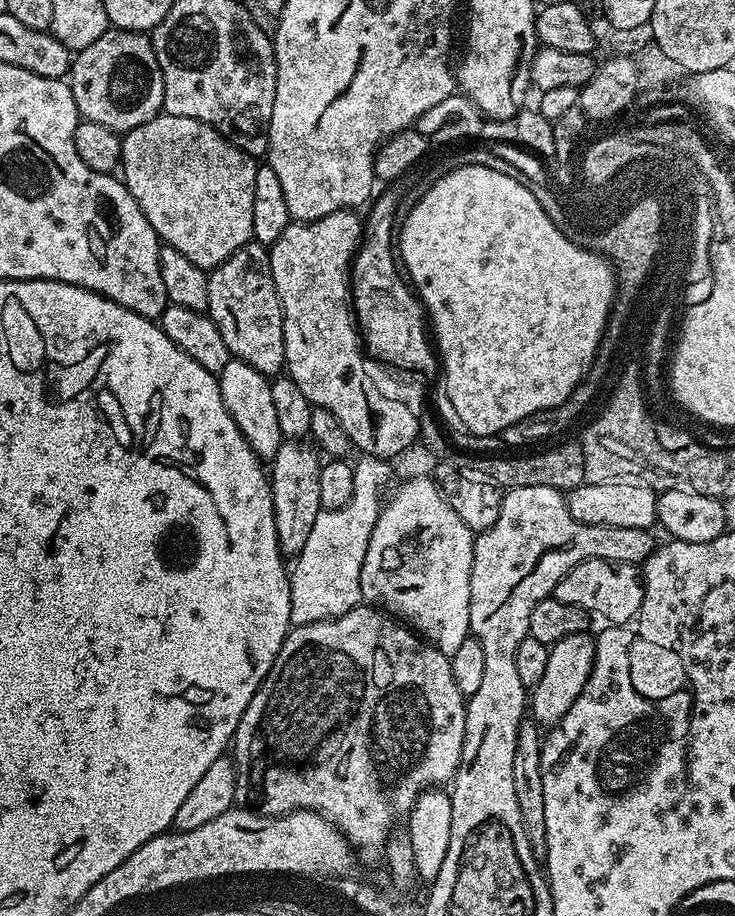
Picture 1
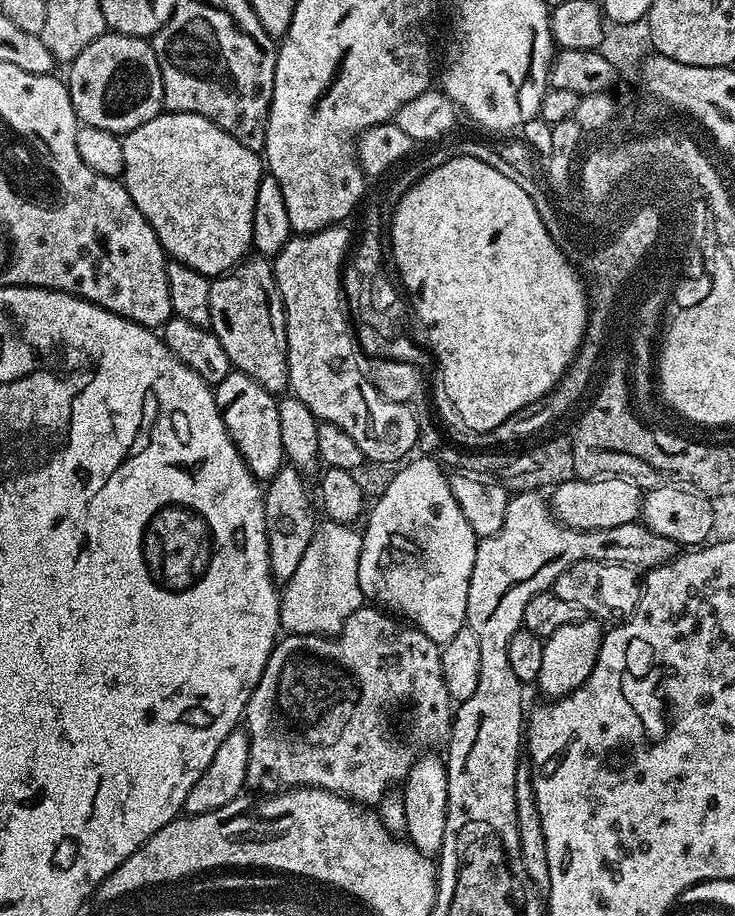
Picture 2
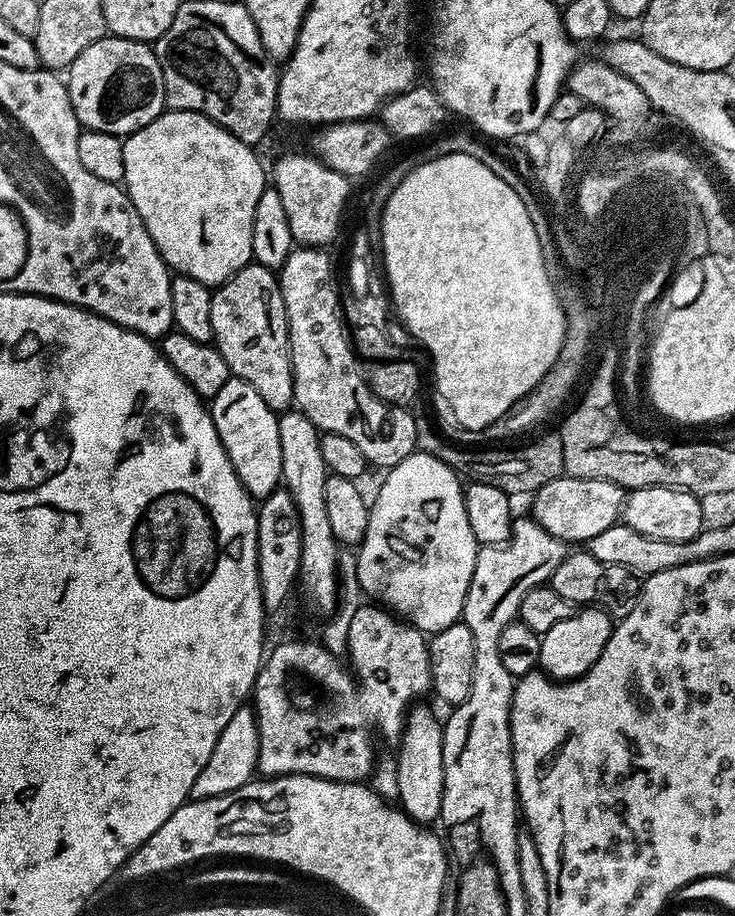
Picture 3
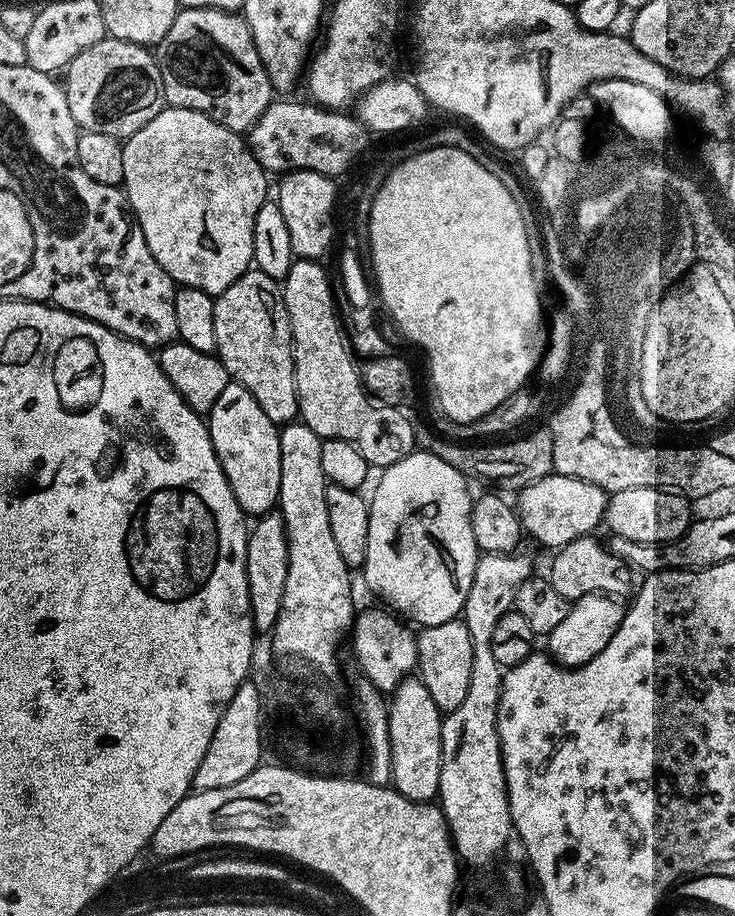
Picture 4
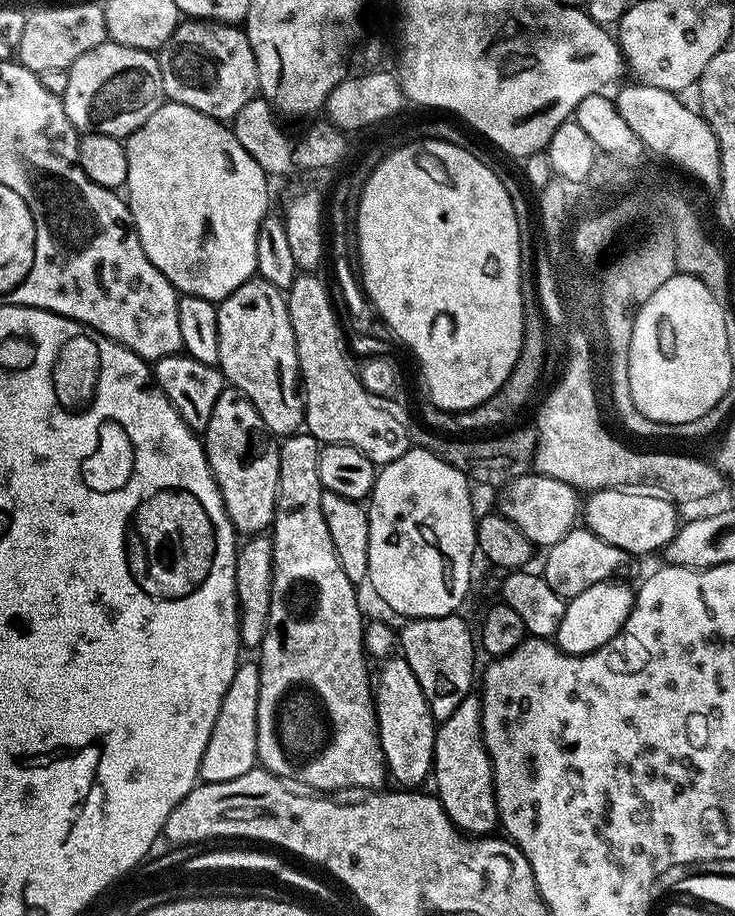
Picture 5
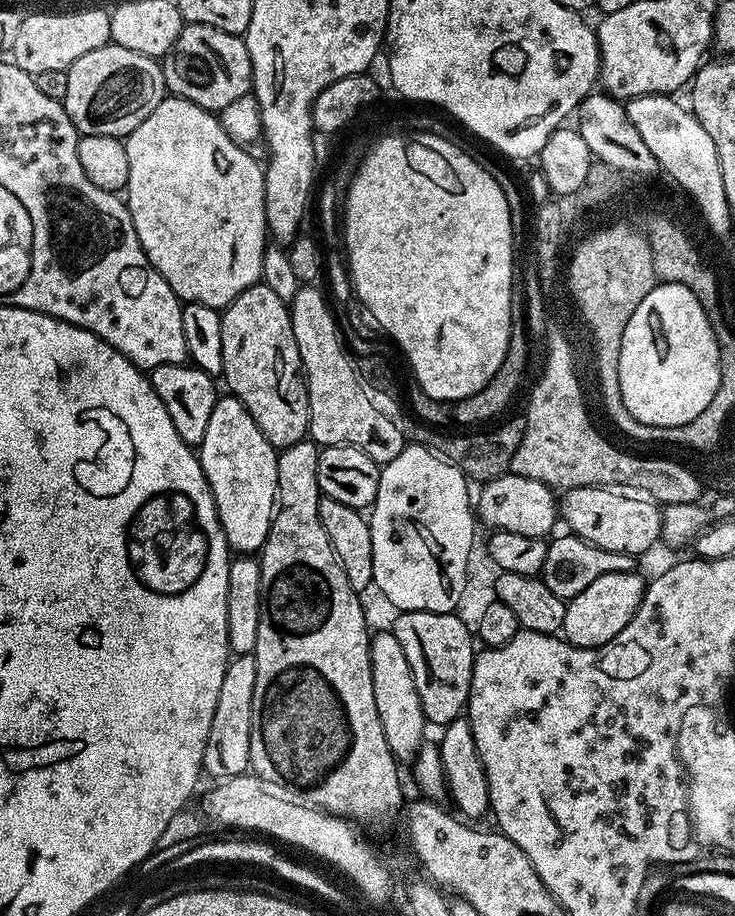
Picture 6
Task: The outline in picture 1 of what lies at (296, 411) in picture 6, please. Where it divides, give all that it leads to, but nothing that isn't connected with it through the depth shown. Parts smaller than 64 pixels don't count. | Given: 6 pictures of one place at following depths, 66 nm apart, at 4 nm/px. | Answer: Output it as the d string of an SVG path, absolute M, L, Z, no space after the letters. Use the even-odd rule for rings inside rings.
M243 244L230 258L208 272L207 314L218 326L222 342L233 357L258 370L262 375L275 378L285 371L284 312L274 286L270 270L269 249L263 244Z

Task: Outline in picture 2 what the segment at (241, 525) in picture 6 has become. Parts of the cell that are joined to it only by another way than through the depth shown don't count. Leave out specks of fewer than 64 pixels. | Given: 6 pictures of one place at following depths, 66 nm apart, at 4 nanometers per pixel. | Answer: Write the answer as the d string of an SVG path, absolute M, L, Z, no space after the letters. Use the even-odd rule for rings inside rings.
M235 370L226 378L222 378L222 382L215 385L214 391L216 403L220 405L224 413L226 430L236 444L236 449L242 454L246 466L256 475L257 481L271 480L272 476L278 474L278 470L285 467L286 464L286 457L282 450L282 430L278 430L277 397L273 393L267 392L262 386L258 386L258 382L254 382L254 378Z

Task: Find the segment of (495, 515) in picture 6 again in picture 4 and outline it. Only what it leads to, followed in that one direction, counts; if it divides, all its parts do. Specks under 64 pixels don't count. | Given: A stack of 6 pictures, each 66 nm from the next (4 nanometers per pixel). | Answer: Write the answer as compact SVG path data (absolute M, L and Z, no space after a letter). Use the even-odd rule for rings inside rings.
M555 474L543 476L540 480L533 480L531 484L525 484L519 490L521 491L520 497L514 500L514 507L520 518L521 529L527 535L529 532L538 543L545 544L549 550L566 546L570 542L574 542L574 538L582 538L595 533L597 531L595 528L601 527L609 497L609 493L605 492L603 488L594 486L590 482Z

